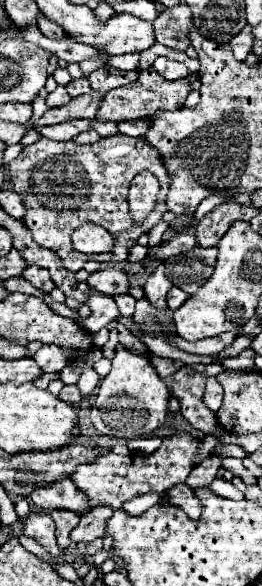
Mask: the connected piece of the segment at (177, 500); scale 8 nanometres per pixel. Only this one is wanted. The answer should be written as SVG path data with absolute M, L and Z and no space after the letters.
M180 483L176 487L170 489L170 493L166 493L168 497L168 503L172 503L174 507L180 507L192 521L198 521L200 519L200 511L202 511L202 505L200 501L194 497L194 491L186 485L186 483Z

